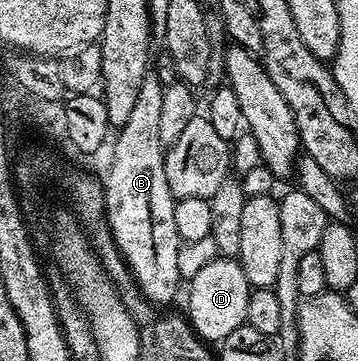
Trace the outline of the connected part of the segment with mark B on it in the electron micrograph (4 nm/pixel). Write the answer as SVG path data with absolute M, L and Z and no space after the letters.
M149 66L142 78L142 85L138 90L133 111L130 112L126 124L119 127L118 136L111 143L111 146L113 145L112 158L108 174L104 176L105 210L115 243L135 285L138 284L146 299L156 304L170 303L175 298L179 286L182 286L182 279L178 272L178 252L182 243L174 219L174 208L177 201L167 183L164 162L165 147L159 139L159 119L164 89L156 68Z

